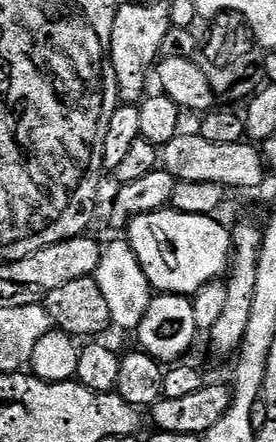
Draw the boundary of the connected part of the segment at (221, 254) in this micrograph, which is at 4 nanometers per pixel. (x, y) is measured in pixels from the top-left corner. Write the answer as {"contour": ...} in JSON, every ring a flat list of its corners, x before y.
{"contour":[[170,207,131,218,125,237,130,241,152,290,193,295,228,272,232,254,231,229,215,220,219,219,185,215]]}

